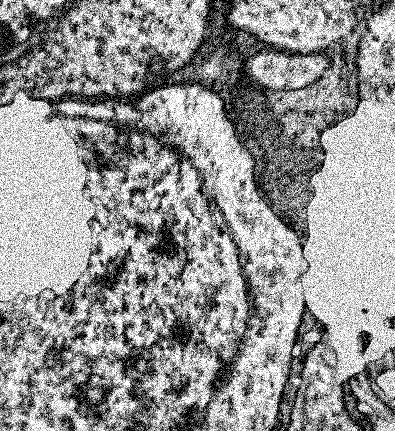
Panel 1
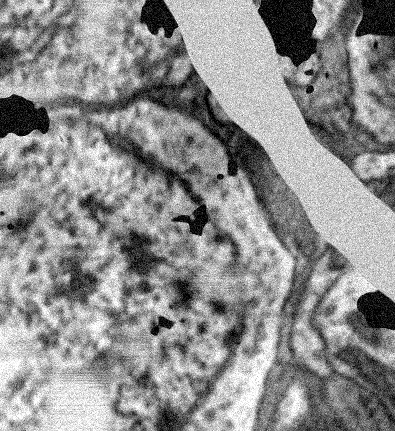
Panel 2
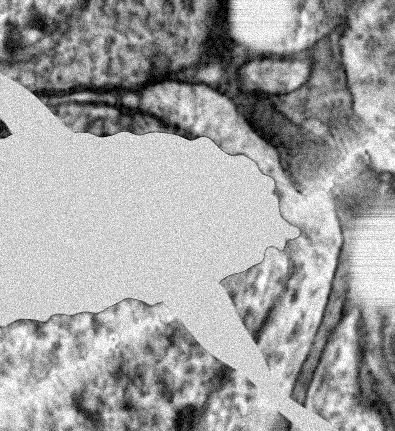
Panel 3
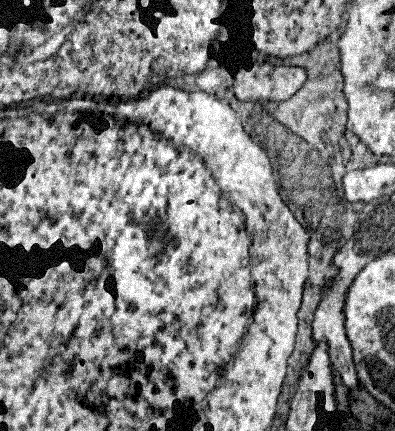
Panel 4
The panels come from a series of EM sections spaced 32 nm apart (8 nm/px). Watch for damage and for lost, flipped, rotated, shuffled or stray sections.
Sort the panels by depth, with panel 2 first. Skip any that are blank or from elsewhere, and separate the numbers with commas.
2, 4, 3, 1

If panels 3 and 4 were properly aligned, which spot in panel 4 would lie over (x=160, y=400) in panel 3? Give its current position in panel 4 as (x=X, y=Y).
(x=166, y=390)

